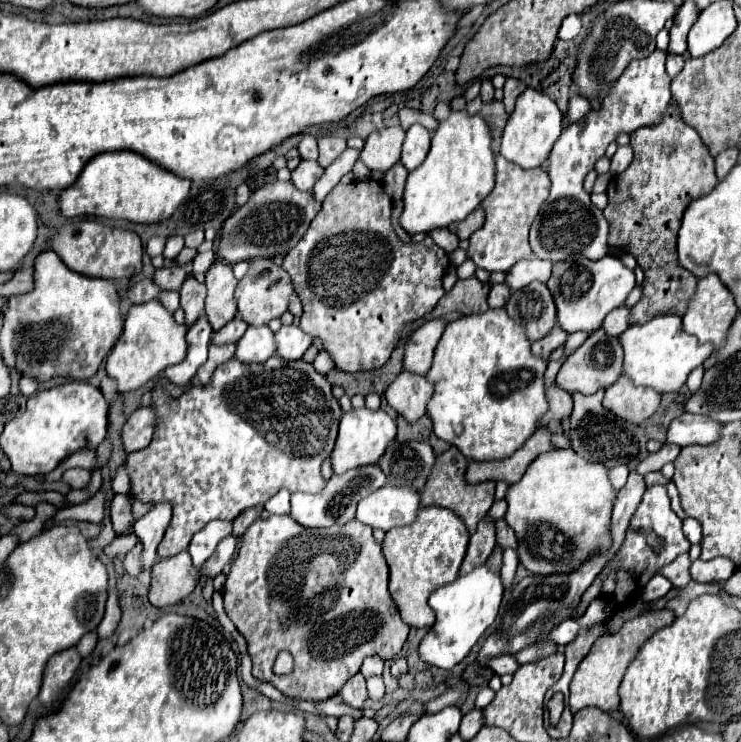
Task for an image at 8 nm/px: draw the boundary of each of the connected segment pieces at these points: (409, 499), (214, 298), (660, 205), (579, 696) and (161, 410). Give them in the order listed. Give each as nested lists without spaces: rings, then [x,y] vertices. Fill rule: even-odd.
[[[385,485],[375,493],[363,497],[357,505],[357,519],[373,529],[389,531],[393,527],[409,525],[417,519],[421,507],[419,493],[407,485]]]
[[[213,261],[213,265],[207,271],[207,277],[205,277],[205,287],[207,287],[205,312],[213,331],[219,331],[235,317],[237,283],[239,281],[235,279],[231,265],[227,265],[223,261]]]
[[[675,103],[669,105],[667,117],[657,127],[641,127],[635,133],[631,133],[631,147],[635,151],[633,163],[621,175],[617,175],[615,181],[611,179],[609,189],[607,189],[609,205],[605,207],[603,213],[611,227],[609,245],[631,253],[637,259],[639,267],[645,271],[643,297],[633,307],[631,323],[647,323],[651,317],[659,313],[677,313],[677,315],[685,313],[687,301],[695,291],[697,279],[693,273],[683,269],[677,261],[677,231],[681,227],[681,217],[687,205],[707,195],[717,185],[717,177],[715,177],[715,163],[713,163],[709,149],[703,145],[697,131],[687,127],[681,121]]]
[[[663,609],[663,611],[655,611],[655,613],[645,613],[641,617],[635,617],[627,623],[623,623],[623,627],[613,633],[613,635],[601,635],[591,651],[587,653],[587,657],[579,663],[575,677],[571,681],[571,699],[569,699],[569,707],[571,713],[577,713],[583,707],[597,707],[601,711],[615,711],[619,709],[619,685],[621,679],[627,671],[627,667],[631,665],[631,661],[637,657],[639,649],[643,647],[643,643],[659,629],[671,625],[675,619],[671,609]]]
[[[271,357],[265,363],[241,363],[237,359],[227,361],[225,365],[219,365],[219,369],[215,369],[209,385],[205,387],[191,387],[189,391],[185,391],[181,397],[173,399],[167,393],[163,393],[161,387],[153,389],[153,409],[157,411],[157,429],[153,435],[153,441],[137,451],[137,453],[129,453],[127,457],[127,471],[131,475],[131,497],[139,499],[139,501],[151,501],[151,503],[159,503],[159,501],[171,501],[173,503],[173,519],[165,531],[165,537],[157,549],[159,557],[173,557],[181,551],[185,551],[189,547],[191,537],[201,531],[209,521],[213,519],[223,519],[223,521],[233,521],[241,511],[249,509],[249,507],[257,507],[257,505],[265,505],[267,499],[271,499],[279,489],[289,489],[291,493],[295,491],[305,491],[305,493],[319,493],[323,491],[325,479],[321,475],[321,463],[331,455],[333,445],[337,441],[337,429],[339,429],[339,421],[341,421],[341,407],[339,401],[333,397],[331,393],[331,383],[327,381],[325,375],[317,373],[313,369],[311,363],[305,361],[287,361],[281,357]]]

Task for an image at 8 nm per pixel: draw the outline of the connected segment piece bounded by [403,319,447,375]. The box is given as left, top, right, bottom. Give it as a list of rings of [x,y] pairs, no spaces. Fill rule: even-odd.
[[[433,319],[421,325],[407,341],[403,365],[407,371],[425,375],[433,365],[433,351],[447,327],[445,319]]]

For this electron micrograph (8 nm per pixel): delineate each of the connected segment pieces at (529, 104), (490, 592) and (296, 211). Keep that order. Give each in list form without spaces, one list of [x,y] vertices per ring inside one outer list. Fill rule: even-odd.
[[[527,89],[523,93],[523,97],[519,97],[519,101],[515,105],[515,111],[511,113],[511,117],[509,117],[509,121],[503,129],[499,153],[507,161],[511,161],[511,163],[515,163],[523,169],[539,167],[549,157],[553,143],[559,139],[559,135],[563,131],[561,121],[563,121],[563,115],[557,109],[553,99],[549,99],[547,95],[543,95],[535,89]]]
[[[479,565],[467,575],[459,575],[455,581],[441,585],[429,597],[429,605],[437,615],[435,625],[423,637],[419,645],[419,655],[425,663],[431,663],[441,669],[451,669],[461,663],[471,647],[479,641],[479,637],[491,627],[499,613],[499,605],[503,599],[503,579],[501,573],[491,569],[489,565]]]
[[[273,181],[257,189],[249,201],[239,207],[223,225],[217,257],[227,263],[249,261],[255,257],[285,255],[307,231],[313,217],[319,213],[321,203],[309,191],[299,191],[291,181]]]

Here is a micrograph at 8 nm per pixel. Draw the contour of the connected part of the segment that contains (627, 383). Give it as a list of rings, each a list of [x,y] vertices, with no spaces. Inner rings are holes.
[[[623,373],[611,387],[605,389],[603,405],[611,409],[625,421],[633,421],[637,425],[645,423],[659,407],[661,393],[651,387],[637,387]]]

